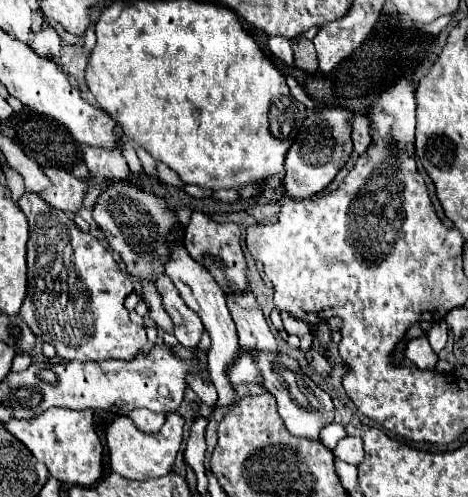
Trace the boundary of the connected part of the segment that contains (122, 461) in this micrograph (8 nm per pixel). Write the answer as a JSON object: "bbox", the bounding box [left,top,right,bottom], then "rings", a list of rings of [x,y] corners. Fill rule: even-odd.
{"bbox":[105,413,185,481],"rings":[[[169,413],[161,431],[157,435],[149,435],[149,433],[139,431],[127,415],[115,415],[115,419],[105,429],[105,443],[107,443],[107,451],[109,451],[109,469],[125,479],[137,479],[137,481],[167,475],[171,471],[175,455],[181,447],[183,423],[185,423],[185,419],[179,413]]]}

